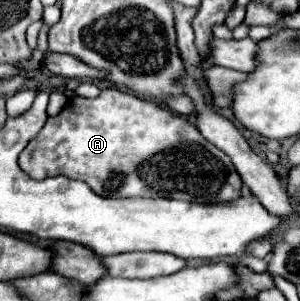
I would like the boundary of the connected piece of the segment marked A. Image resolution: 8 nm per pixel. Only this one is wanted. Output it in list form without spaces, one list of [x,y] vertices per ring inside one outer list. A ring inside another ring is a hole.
[[[105,88],[99,98],[87,100],[75,96],[61,114],[51,116],[37,138],[33,138],[19,154],[19,166],[33,180],[47,176],[67,176],[83,180],[99,196],[109,198],[175,198],[187,202],[229,202],[241,196],[241,178],[225,152],[217,150],[201,132],[179,114],[169,112],[165,106],[143,100],[117,88]]]

